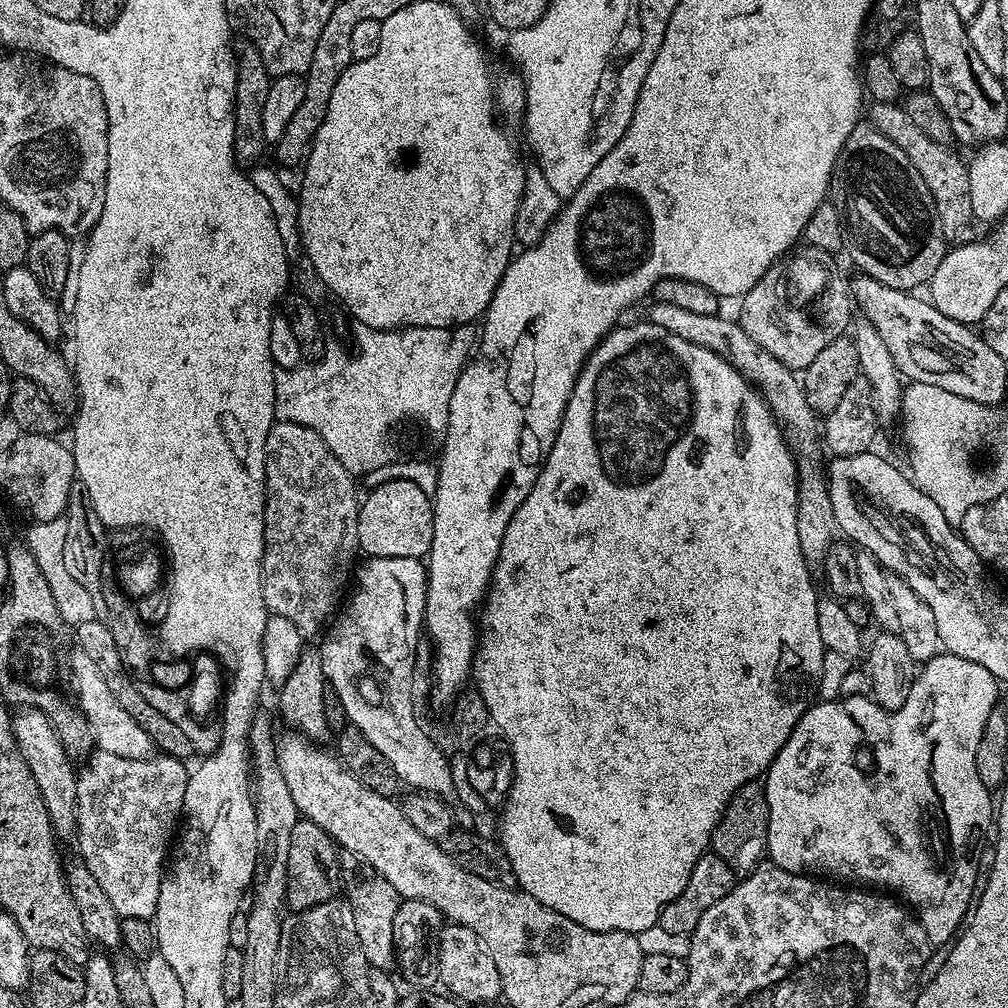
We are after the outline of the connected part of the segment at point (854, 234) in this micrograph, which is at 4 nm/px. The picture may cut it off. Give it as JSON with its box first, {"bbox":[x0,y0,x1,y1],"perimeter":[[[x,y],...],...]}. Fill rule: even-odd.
{"bbox":[830,122,946,292],"perimeter":[[[871,122],[857,123],[856,128],[850,130],[850,138],[846,138],[832,171],[830,200],[844,219],[846,253],[863,275],[903,292],[920,290],[924,283],[927,285],[933,279],[946,253],[942,222],[938,222],[934,198],[926,182],[922,182],[922,174],[914,170],[914,162],[910,162],[910,158],[906,158],[906,154],[902,154],[902,150]]]}

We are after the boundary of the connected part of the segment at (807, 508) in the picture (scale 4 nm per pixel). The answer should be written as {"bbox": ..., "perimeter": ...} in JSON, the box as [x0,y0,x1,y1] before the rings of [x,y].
{"bbox":[647,301,838,571],"perimeter":[[[653,301],[648,310],[647,321],[654,325],[662,326],[668,333],[672,333],[683,338],[688,342],[694,342],[695,345],[700,345],[703,348],[710,349],[714,353],[718,353],[724,357],[724,360],[730,362],[743,376],[749,380],[764,401],[767,402],[768,408],[772,412],[780,431],[784,436],[784,440],[791,449],[796,462],[797,488],[799,490],[798,498],[798,542],[802,549],[803,560],[808,564],[809,571],[819,571],[828,558],[828,552],[835,543],[835,532],[838,532],[836,523],[836,515],[833,510],[833,500],[829,497],[828,481],[826,473],[826,460],[824,464],[824,456],[826,457],[826,449],[823,441],[823,427],[819,417],[810,409],[809,402],[806,401],[803,383],[797,376],[797,373],[788,368],[784,363],[779,362],[778,358],[774,358],[769,351],[754,341],[750,335],[746,334],[745,330],[735,320],[722,318],[723,315],[704,315],[691,313],[690,310],[681,309],[675,305],[666,303],[658,303]]]}

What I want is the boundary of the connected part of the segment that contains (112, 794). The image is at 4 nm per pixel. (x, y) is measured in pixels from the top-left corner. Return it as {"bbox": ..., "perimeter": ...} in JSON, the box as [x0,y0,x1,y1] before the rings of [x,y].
{"bbox":[76,750,189,920],"perimeter":[[[99,750],[93,753],[76,774],[79,859],[98,878],[98,886],[121,918],[152,920],[170,845],[184,811],[189,769],[184,769],[185,761],[163,754],[135,760]]]}

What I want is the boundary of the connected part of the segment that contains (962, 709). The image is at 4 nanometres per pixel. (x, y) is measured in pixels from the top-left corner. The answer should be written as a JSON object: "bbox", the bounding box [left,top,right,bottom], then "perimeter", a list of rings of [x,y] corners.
{"bbox":[762,654,998,946],"perimeter":[[[941,654],[930,658],[917,671],[916,680],[910,686],[910,698],[902,702],[897,712],[885,712],[867,695],[845,695],[843,698],[813,703],[794,726],[786,746],[778,750],[774,762],[768,767],[762,780],[770,810],[767,859],[787,872],[801,874],[829,872],[832,875],[829,877],[832,878],[845,876],[848,879],[845,881],[848,882],[856,882],[852,881],[856,879],[865,880],[868,883],[865,885],[875,886],[889,893],[901,892],[904,895],[903,903],[914,909],[914,915],[920,921],[922,930],[926,930],[929,945],[936,946],[944,943],[947,945],[961,931],[973,907],[974,897],[978,892],[976,855],[980,852],[984,831],[987,828],[989,831],[994,824],[994,796],[982,782],[982,778],[978,778],[978,770],[974,766],[974,750],[978,750],[978,738],[982,738],[982,726],[986,726],[986,718],[990,718],[990,714],[997,711],[996,688],[998,688],[998,681],[992,677],[990,670],[986,670],[986,666],[978,666],[978,662],[966,662],[966,658]]]}

